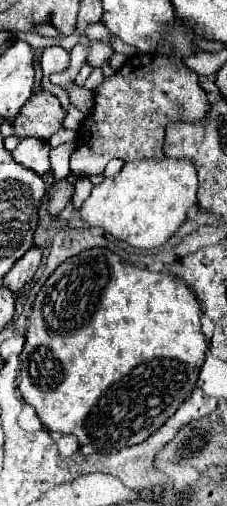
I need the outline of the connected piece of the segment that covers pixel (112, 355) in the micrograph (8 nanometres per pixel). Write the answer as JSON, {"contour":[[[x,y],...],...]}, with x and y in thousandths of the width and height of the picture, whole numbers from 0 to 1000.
{"contour":[[[392,490],[366,494],[313,510],[295,510],[189,561],[189,569],[172,573],[154,597],[145,597],[145,617],[128,625],[128,652],[110,660],[110,688],[84,704],[93,715],[93,783],[101,791],[154,806],[163,822],[181,826],[189,842],[216,846],[225,854],[269,854],[269,858],[330,858],[348,877],[410,877],[410,885],[427,893],[507,893],[586,877],[630,874],[639,866],[656,866],[692,846],[709,846],[736,826],[753,826],[753,818],[771,818],[780,802],[797,802],[797,794],[815,794],[815,787],[833,787],[833,779],[850,775],[859,759],[868,759],[868,743],[877,731],[903,715],[912,704],[912,664],[885,652],[885,601],[868,597],[868,585],[850,581],[850,573],[833,573],[833,565],[806,553],[780,553],[762,545],[709,542],[709,538],[656,538],[656,534],[621,534],[551,514],[533,514],[507,498],[471,494],[471,490]]]}

